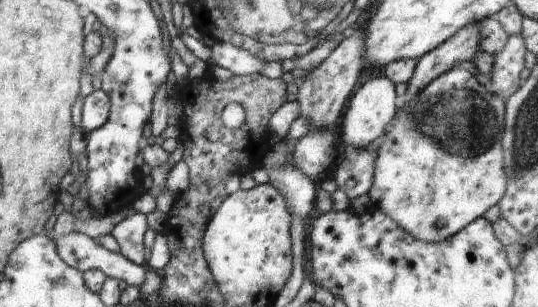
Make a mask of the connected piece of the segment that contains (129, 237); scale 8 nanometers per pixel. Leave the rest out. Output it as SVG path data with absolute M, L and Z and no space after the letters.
M136 212L121 220L110 232L119 244L120 253L136 265L145 265L144 234L148 229L146 215Z

